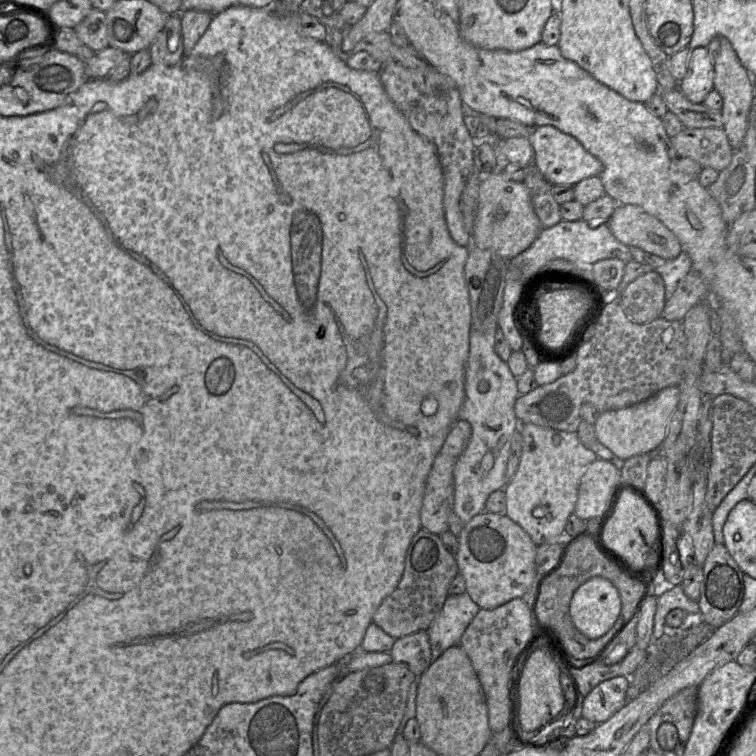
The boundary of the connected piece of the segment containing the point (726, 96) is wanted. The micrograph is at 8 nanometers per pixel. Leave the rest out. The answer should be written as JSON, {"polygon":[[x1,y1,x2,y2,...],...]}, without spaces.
{"polygon":[[721,35,715,36,707,45,714,68,713,87,723,100,721,115,724,129,732,149,737,149,746,134,748,115,754,101,753,85,749,72,741,64,729,40]]}

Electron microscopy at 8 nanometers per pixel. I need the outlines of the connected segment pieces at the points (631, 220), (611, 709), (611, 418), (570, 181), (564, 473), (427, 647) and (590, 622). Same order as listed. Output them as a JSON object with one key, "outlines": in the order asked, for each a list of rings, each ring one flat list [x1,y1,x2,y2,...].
{"outlines":[[[617,204,607,221,614,237,628,247,638,247,664,259,674,259,682,245,656,217,633,204]],[[618,676,599,683,584,697,582,717,595,723,608,720,627,702,630,677]],[[670,386,637,404,601,412,594,424,597,440,623,460,642,453,650,454,651,459,658,457,654,450,664,441,679,396,678,386]],[[552,125,532,128,529,141,534,152,533,164,552,185,574,186,585,178,599,176,603,170,602,162,589,153,577,139]],[[521,424,521,433,523,448,518,470,504,488,505,514,521,526,537,546,566,540,565,527,575,511,581,477,598,457,580,442,576,432]],[[426,630,396,639,389,653,394,662,405,663,417,677,432,663,431,644]],[[596,576,575,591,570,615,577,630,593,640,605,635,615,625,621,607,621,597,613,583]]]}

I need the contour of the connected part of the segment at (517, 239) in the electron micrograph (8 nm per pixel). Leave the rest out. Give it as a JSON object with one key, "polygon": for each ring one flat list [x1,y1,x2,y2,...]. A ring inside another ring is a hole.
{"polygon":[[501,169,484,175,479,187,478,211,471,233,471,244,489,250,505,260,526,250,537,238,542,226,527,187,505,178]]}

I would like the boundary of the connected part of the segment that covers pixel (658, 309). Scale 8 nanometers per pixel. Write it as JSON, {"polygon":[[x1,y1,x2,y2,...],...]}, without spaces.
{"polygon":[[646,271,620,292,622,309,629,321,646,324,661,317,665,306,665,285,661,275]]}

